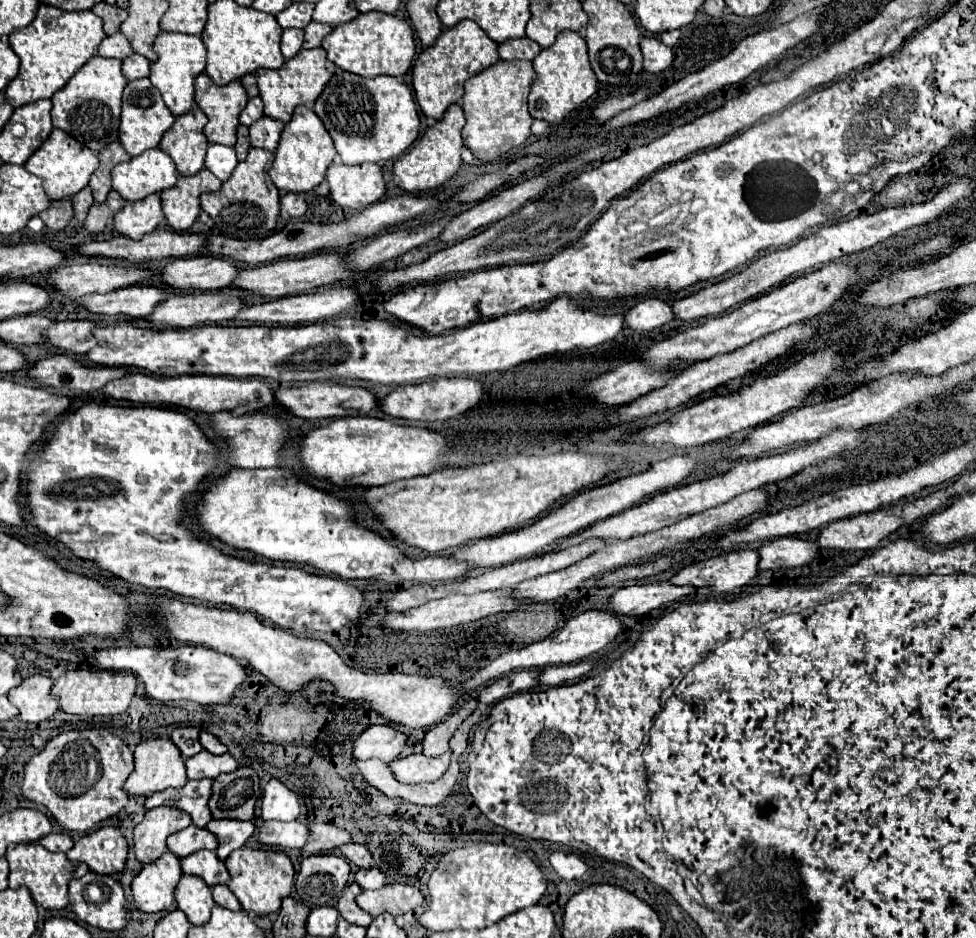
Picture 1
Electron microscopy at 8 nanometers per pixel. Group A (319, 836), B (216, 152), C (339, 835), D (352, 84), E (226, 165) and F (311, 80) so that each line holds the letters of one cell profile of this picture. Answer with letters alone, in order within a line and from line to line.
A C
B E
D
F

